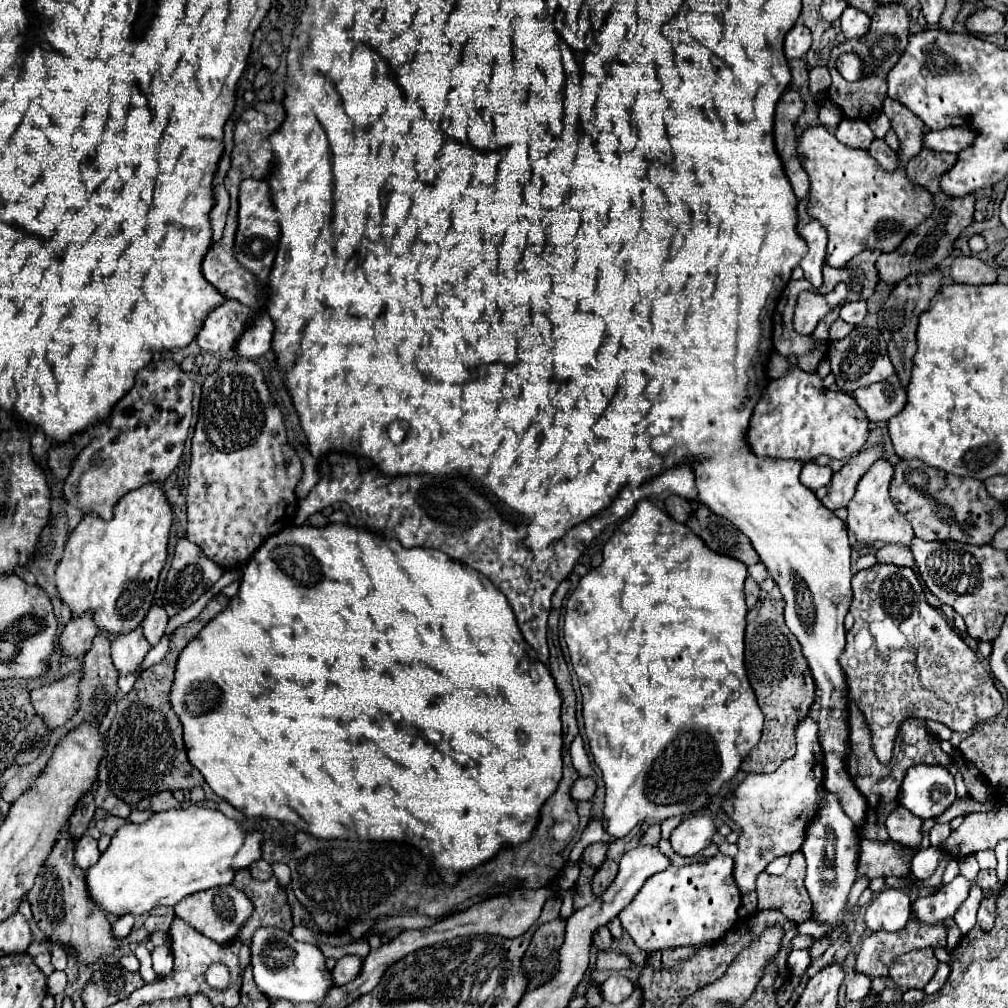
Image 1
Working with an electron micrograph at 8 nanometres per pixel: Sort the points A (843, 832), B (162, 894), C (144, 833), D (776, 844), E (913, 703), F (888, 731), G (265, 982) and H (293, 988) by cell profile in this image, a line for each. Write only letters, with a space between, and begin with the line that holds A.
A
B C
D
E F
G H

